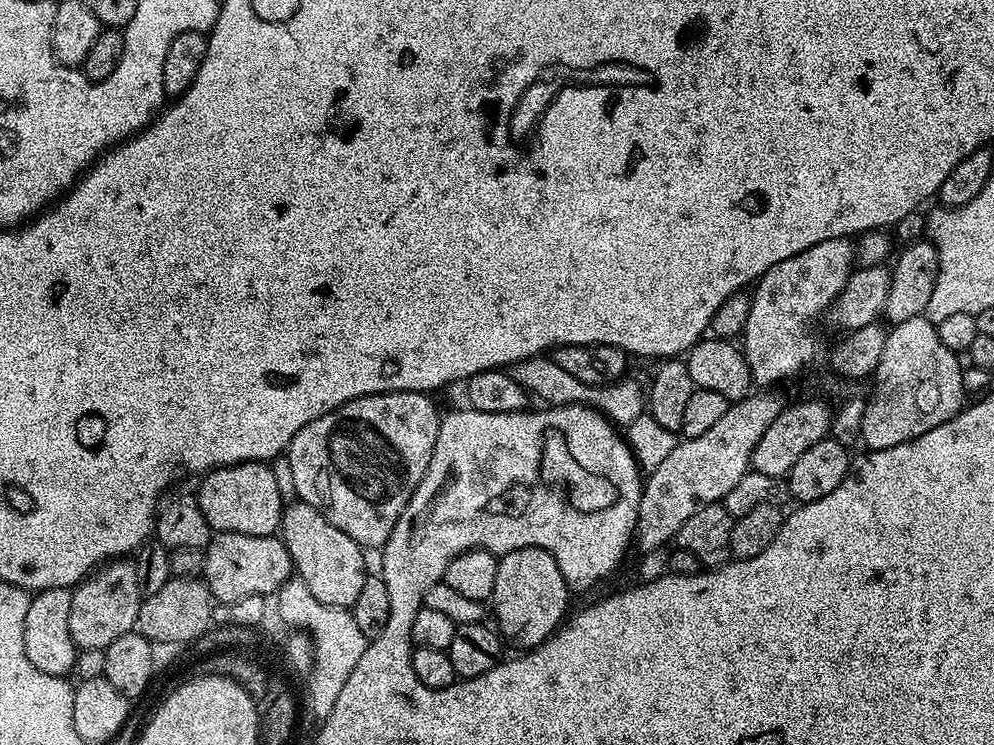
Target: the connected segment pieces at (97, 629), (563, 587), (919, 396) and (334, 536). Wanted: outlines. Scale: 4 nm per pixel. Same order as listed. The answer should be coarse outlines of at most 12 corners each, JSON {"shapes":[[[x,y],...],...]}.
{"shapes":[[[117,558],[71,589],[70,638],[108,648],[133,631],[142,593]],[[550,553],[496,561],[490,608],[509,645],[560,627],[569,586]],[[927,316],[891,325],[864,404],[868,450],[957,416],[964,371]],[[314,506],[285,507],[278,535],[318,602],[351,609],[365,549]]]}

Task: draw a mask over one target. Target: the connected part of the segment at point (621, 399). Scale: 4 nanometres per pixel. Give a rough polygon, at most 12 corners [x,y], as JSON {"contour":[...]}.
{"contour":[[548,354],[511,365],[519,386],[545,405],[584,404],[617,426],[645,415],[631,378],[601,388],[578,382]]}

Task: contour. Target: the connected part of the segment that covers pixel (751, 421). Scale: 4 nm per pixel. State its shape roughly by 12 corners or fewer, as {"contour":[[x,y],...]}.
{"contour":[[756,390],[647,473],[634,537],[665,547],[749,472],[786,405]]}

